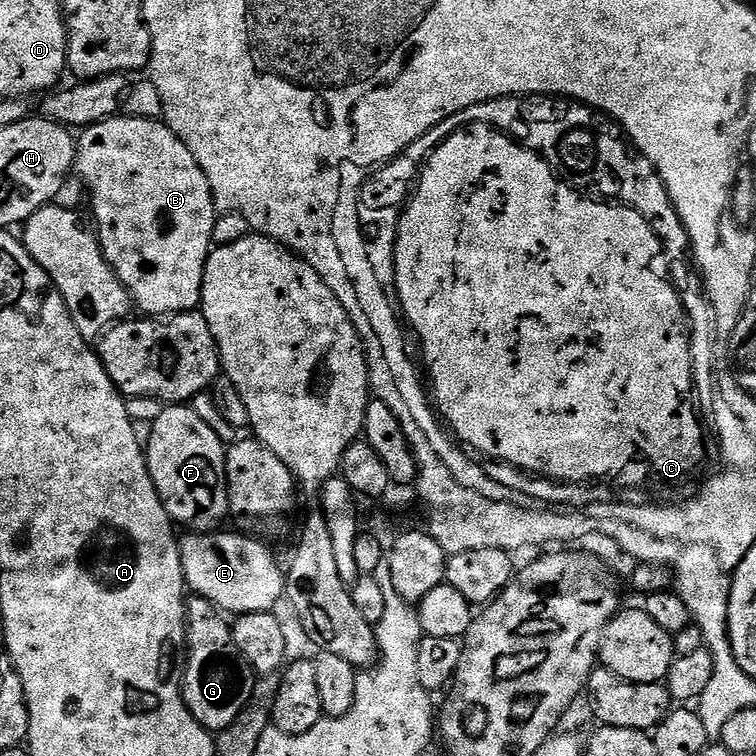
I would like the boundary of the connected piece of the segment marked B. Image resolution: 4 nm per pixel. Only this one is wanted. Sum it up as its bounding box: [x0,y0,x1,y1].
[75,114,217,318]

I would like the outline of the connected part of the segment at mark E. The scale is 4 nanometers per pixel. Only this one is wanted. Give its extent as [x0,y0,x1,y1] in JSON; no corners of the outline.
[178,530,286,618]

